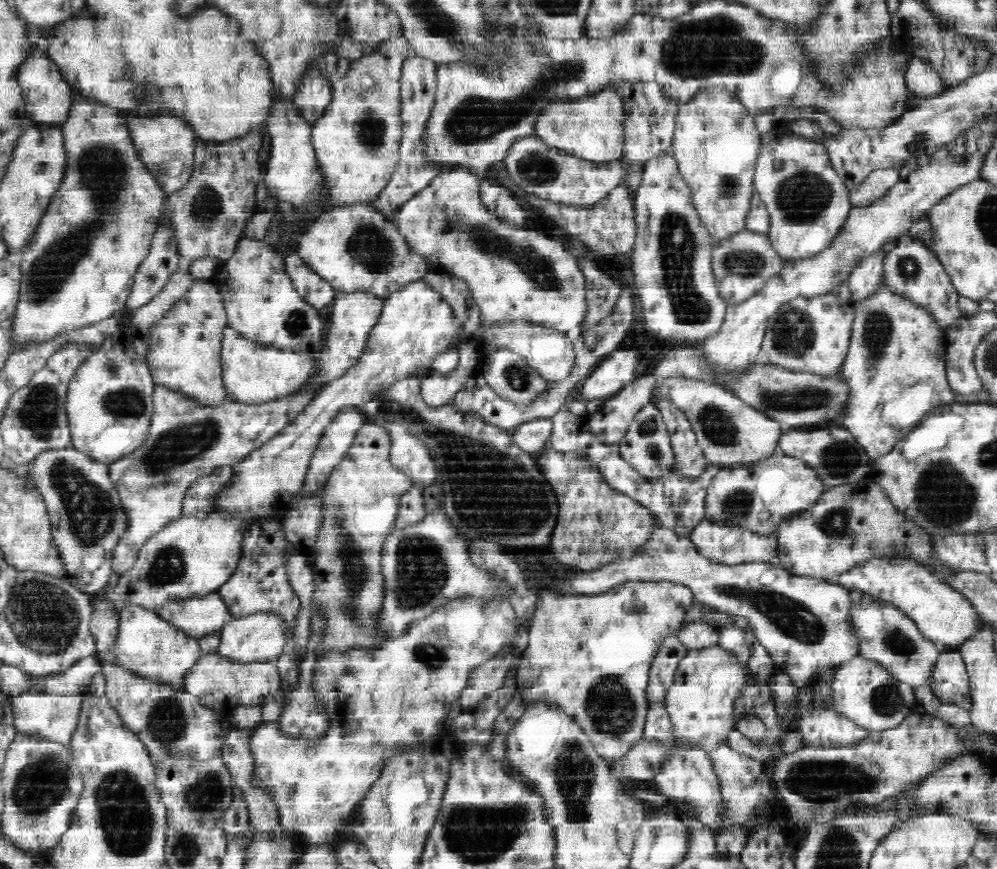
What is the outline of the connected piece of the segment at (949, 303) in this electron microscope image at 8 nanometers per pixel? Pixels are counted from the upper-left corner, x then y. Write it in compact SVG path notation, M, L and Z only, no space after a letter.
M904 234L897 239L896 246L885 256L882 281L886 282L896 294L927 307L944 332L947 332L960 319L967 318L967 315L963 314L958 307L959 294L953 287L951 276L937 259L936 253L932 253L920 238Z

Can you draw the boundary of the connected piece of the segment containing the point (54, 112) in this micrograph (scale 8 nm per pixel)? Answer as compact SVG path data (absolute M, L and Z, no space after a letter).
M32 45L29 57L14 73L22 89L27 123L61 125L67 121L76 91L65 82L56 63L36 45Z

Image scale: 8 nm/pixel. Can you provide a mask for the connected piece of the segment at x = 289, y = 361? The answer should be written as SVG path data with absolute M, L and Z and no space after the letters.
M230 327L223 335L221 361L224 387L228 390L227 400L232 402L262 403L272 402L284 396L299 394L304 385L309 384L316 374L316 355L297 354L290 350L280 350L267 344L252 342Z

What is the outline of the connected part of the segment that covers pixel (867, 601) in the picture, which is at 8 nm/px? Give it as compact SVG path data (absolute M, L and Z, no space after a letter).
M854 595L850 613L851 626L859 637L858 655L879 662L900 682L908 683L912 689L919 684L927 684L942 652L941 648L925 638L916 623L899 607L884 604L871 595L864 598Z

